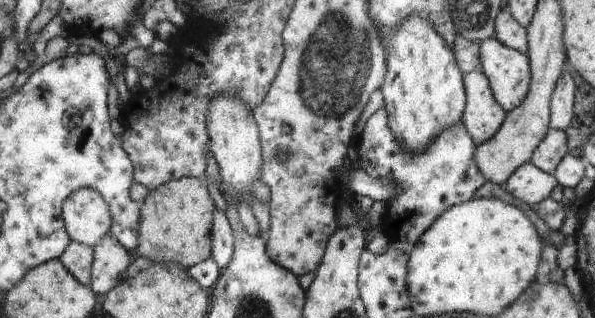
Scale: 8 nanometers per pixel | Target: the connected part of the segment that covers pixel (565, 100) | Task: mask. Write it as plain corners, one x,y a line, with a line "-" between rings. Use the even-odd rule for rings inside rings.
569,72
563,73
550,101
550,128
565,132
573,119
575,81

